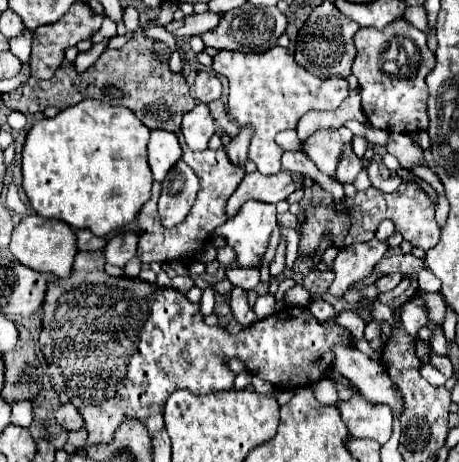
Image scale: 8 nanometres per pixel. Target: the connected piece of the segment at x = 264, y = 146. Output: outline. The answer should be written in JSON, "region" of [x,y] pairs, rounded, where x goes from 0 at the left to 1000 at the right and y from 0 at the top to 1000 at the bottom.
{"region":[[[593,102],[575,115],[519,115],[519,110],[479,110],[466,123],[462,136],[462,154],[488,162],[501,175],[501,206],[497,206],[497,236],[501,249],[523,266],[536,271],[545,266],[553,275],[553,297],[545,310],[545,327],[540,340],[553,348],[560,368],[573,379],[595,379],[614,366],[612,340],[619,325],[603,314],[597,297],[601,288],[619,284],[619,279],[645,279],[654,253],[675,240],[675,236],[697,236],[697,240],[715,240],[715,236],[732,236],[754,210],[758,210],[758,175],[754,171],[715,171],[702,175],[697,167],[671,158],[667,149],[658,149],[654,141],[645,141],[641,123],[627,115],[627,106],[619,102]]]}

